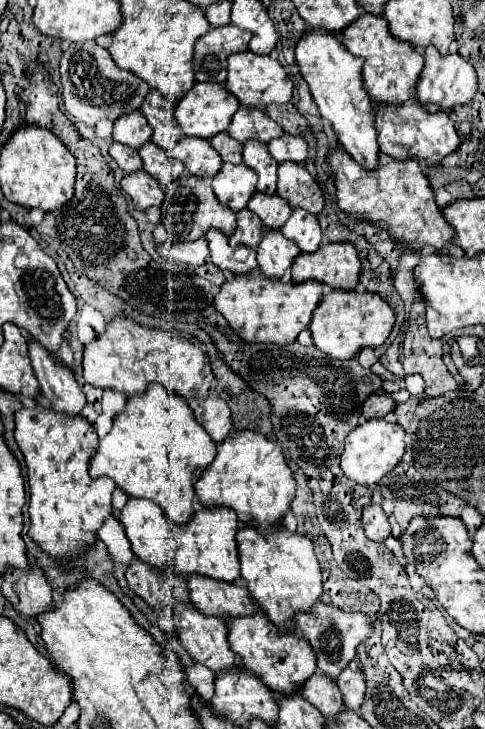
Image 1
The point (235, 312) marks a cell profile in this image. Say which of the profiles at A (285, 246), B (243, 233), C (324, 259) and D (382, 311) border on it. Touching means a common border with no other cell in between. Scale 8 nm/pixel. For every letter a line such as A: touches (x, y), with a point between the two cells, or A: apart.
A: touches (268, 277)
B: apart
C: touches (305, 280)
D: touches (314, 310)

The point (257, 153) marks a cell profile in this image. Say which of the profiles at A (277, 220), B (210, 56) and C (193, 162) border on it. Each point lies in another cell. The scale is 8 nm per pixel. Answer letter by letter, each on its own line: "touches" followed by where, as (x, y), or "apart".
A: touches (265, 192)
B: apart
C: apart

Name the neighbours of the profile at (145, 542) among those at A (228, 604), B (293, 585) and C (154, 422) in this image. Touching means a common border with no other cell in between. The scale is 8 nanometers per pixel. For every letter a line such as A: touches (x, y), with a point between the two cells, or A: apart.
A: touches (210, 577)
B: touches (237, 549)
C: touches (161, 509)

